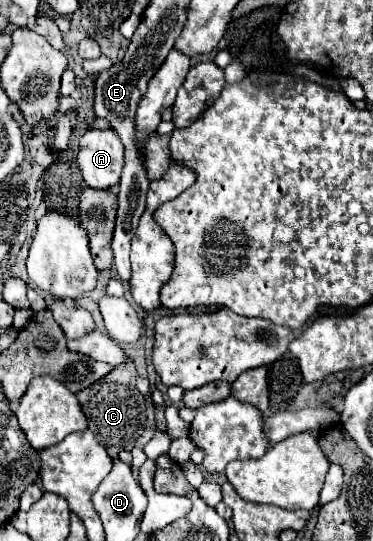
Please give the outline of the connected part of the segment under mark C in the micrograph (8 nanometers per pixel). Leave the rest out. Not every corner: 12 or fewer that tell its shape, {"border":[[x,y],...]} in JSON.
{"border":[[134,362],[78,394],[88,426],[116,458],[144,432]]}

